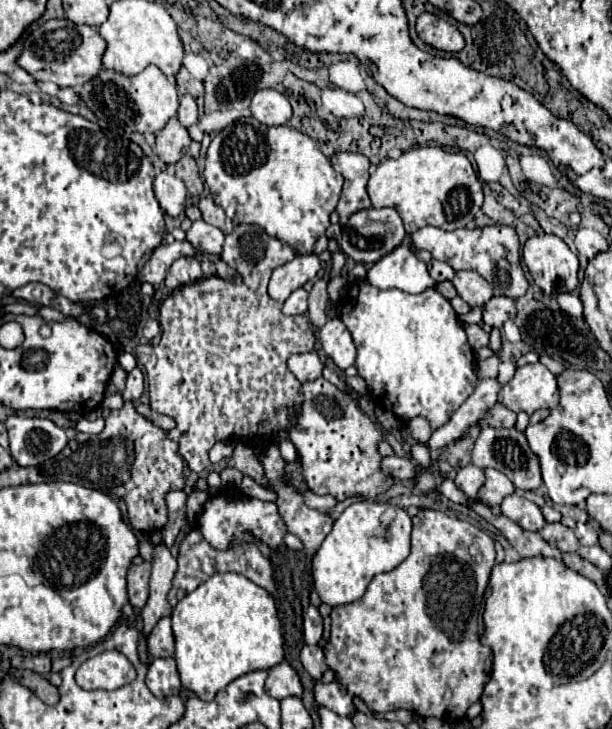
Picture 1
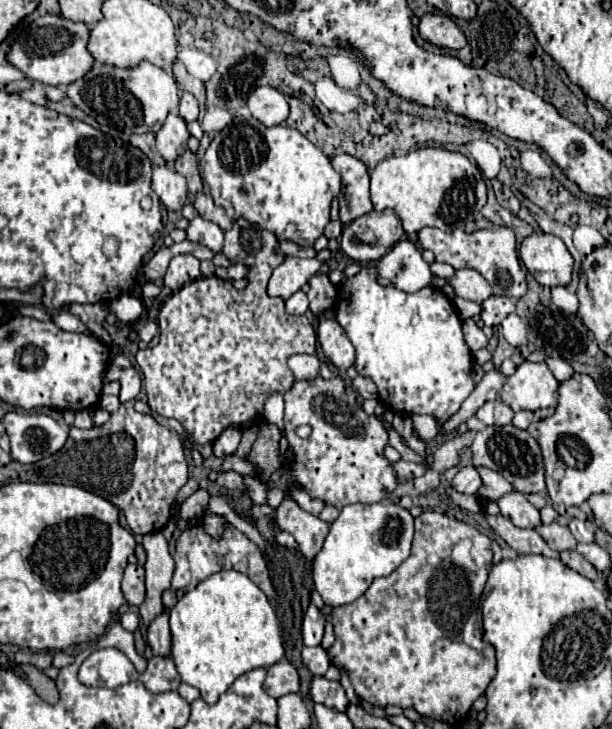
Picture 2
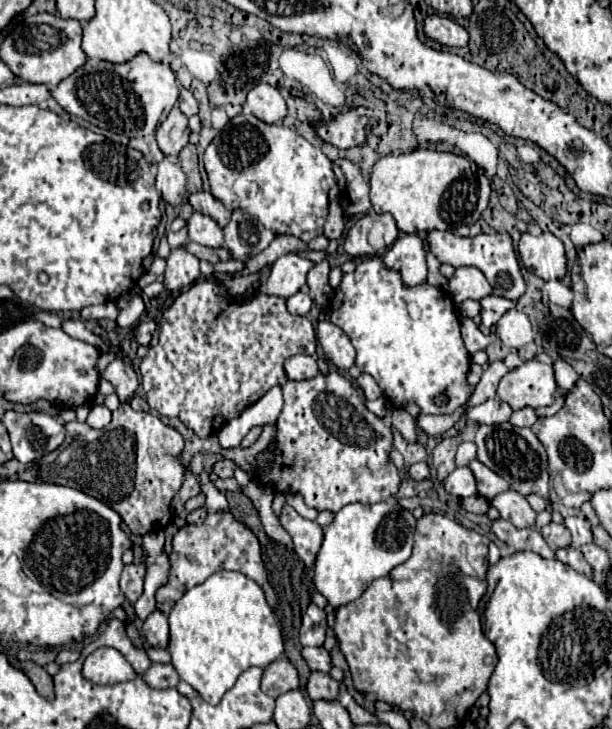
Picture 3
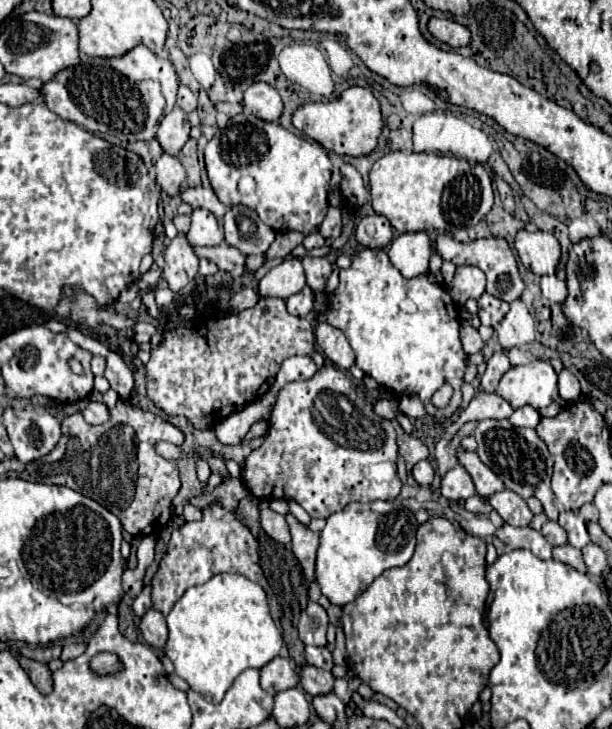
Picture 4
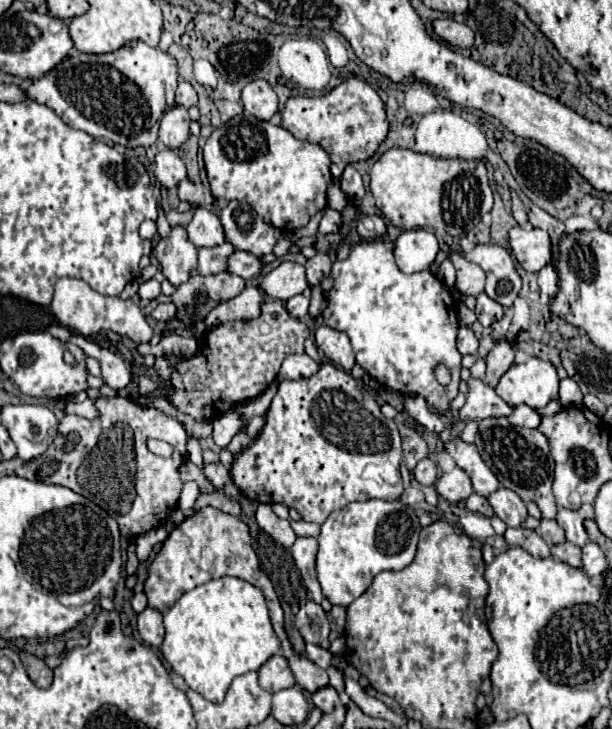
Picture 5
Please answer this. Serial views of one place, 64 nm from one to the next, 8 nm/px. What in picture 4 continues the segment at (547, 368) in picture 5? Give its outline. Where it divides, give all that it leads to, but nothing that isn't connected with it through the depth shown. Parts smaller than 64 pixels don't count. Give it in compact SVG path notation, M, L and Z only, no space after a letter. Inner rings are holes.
M544 360L514 366L502 376L496 394L502 396L514 410L526 404L532 408L544 408L558 394L556 372Z

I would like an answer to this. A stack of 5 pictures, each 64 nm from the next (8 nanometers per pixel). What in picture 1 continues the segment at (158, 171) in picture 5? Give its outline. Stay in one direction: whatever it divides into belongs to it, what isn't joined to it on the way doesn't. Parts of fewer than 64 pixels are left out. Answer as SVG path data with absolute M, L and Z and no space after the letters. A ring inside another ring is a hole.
M160 172L154 180L154 194L156 194L160 208L168 216L176 218L184 212L188 192L186 192L184 182L178 176L174 176L170 172Z

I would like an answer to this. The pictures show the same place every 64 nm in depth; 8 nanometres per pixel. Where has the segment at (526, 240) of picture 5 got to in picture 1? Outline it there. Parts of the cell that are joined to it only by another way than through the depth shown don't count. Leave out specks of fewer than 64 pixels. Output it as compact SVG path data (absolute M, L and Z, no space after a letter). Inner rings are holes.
M544 234L530 238L522 248L522 258L544 294L556 296L560 292L576 290L580 262L558 236Z

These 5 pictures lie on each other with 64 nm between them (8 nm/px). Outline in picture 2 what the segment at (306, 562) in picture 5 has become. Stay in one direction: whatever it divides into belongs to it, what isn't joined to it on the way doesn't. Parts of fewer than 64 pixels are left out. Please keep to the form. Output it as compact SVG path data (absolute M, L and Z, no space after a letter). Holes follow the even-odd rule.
M286 496L282 504L276 508L276 522L282 530L290 532L296 538L300 552L308 560L312 560L320 552L322 542L330 528L328 522L320 520L314 514L304 512L290 496Z

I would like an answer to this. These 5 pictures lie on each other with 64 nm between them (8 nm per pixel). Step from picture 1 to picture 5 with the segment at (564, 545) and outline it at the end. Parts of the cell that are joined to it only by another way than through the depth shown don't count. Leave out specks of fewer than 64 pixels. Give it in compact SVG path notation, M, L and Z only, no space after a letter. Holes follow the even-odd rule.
M542 518L542 522L540 522L540 526L536 528L536 532L538 532L550 546L560 544L560 542L566 540L566 538L564 538L564 530L558 526L556 520L546 520L546 518Z

